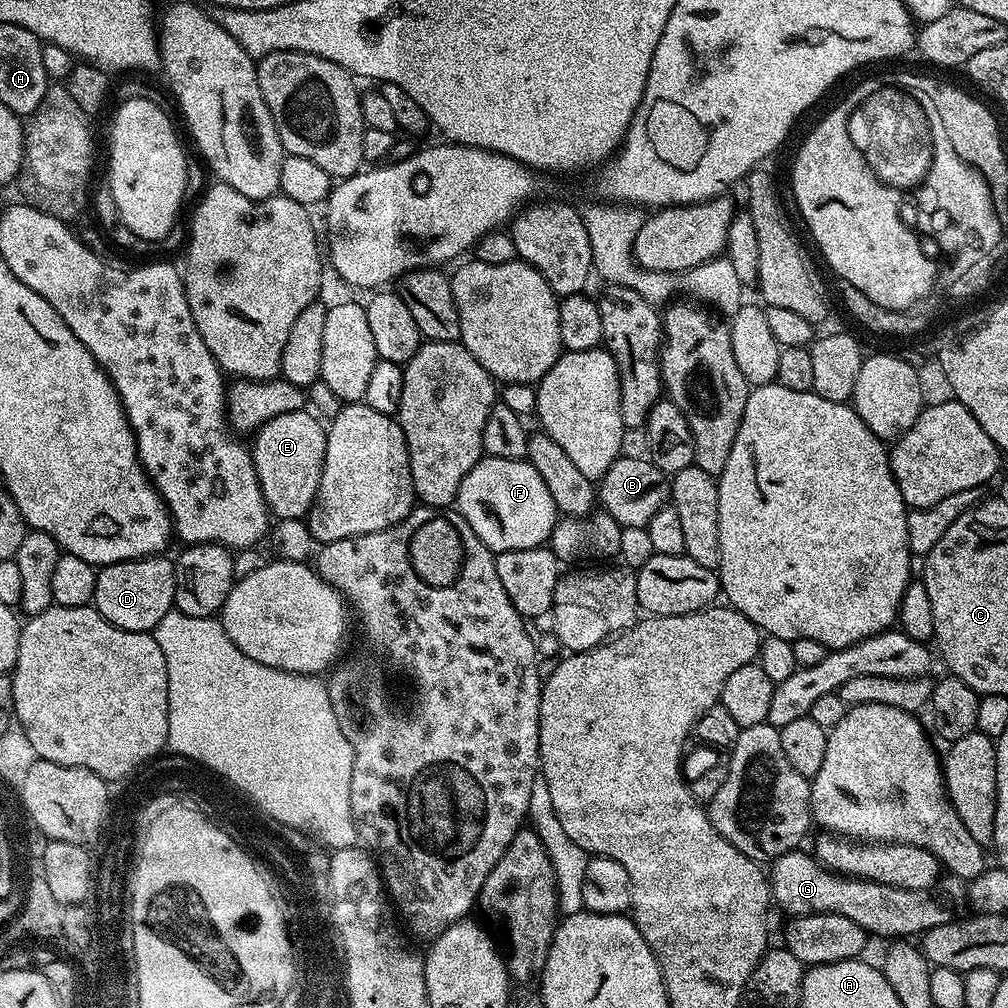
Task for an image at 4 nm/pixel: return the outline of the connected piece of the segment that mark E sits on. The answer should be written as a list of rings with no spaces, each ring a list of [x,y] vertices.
[[[308,410],[278,414],[257,428],[254,438],[250,451],[269,513],[280,520],[307,517],[316,500],[326,458],[328,433],[320,416]]]

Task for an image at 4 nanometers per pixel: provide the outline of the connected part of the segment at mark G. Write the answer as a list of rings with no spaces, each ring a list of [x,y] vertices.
[[[804,850],[787,852],[770,864],[770,896],[782,911],[788,912],[789,917],[816,914],[845,915],[851,921],[856,922],[869,937],[892,936],[888,938],[916,938],[925,932],[929,932],[934,926],[942,926],[948,923],[950,913],[944,909],[940,900],[932,897],[931,891],[919,892],[918,890],[906,890],[898,886],[886,886],[882,882],[873,880],[858,880],[850,876],[841,876],[829,872],[815,855],[804,853]]]

